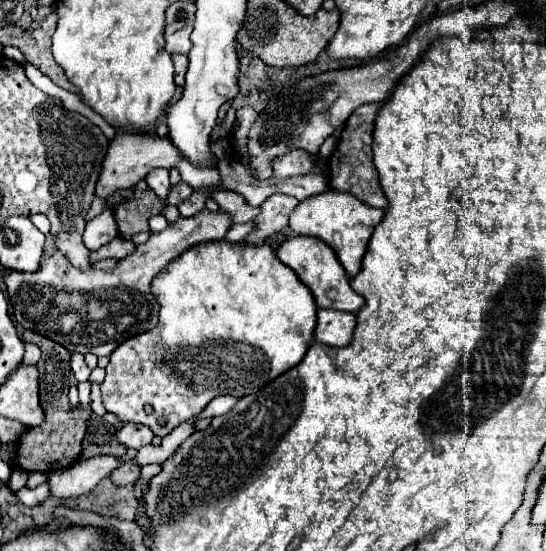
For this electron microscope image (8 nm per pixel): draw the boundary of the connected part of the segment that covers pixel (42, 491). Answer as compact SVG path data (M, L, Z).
M46 483L38 485L36 489L26 489L26 487L24 487L22 491L16 493L16 499L22 501L24 505L28 505L28 507L40 505L40 503L44 503L48 497L50 497L50 491L48 491L48 485L46 485Z

